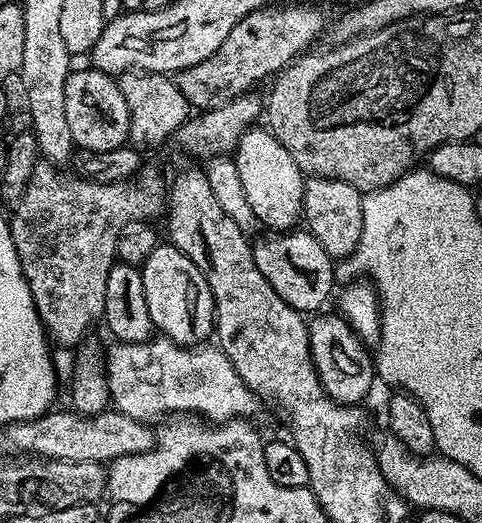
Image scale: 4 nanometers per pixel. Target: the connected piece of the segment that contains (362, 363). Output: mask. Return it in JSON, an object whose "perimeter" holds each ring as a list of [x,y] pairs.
{"perimeter":[[[316,313],[307,320],[312,360],[320,378],[320,384],[331,399],[338,403],[356,405],[361,402],[368,382],[374,379],[374,359],[369,348],[352,332],[352,326],[343,315]]]}

